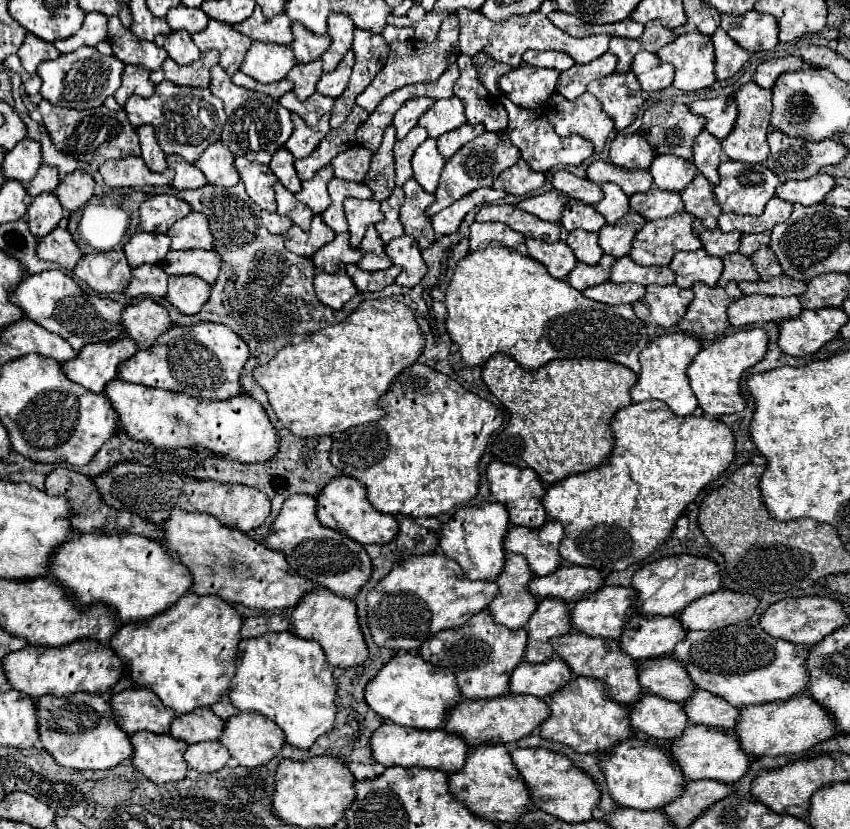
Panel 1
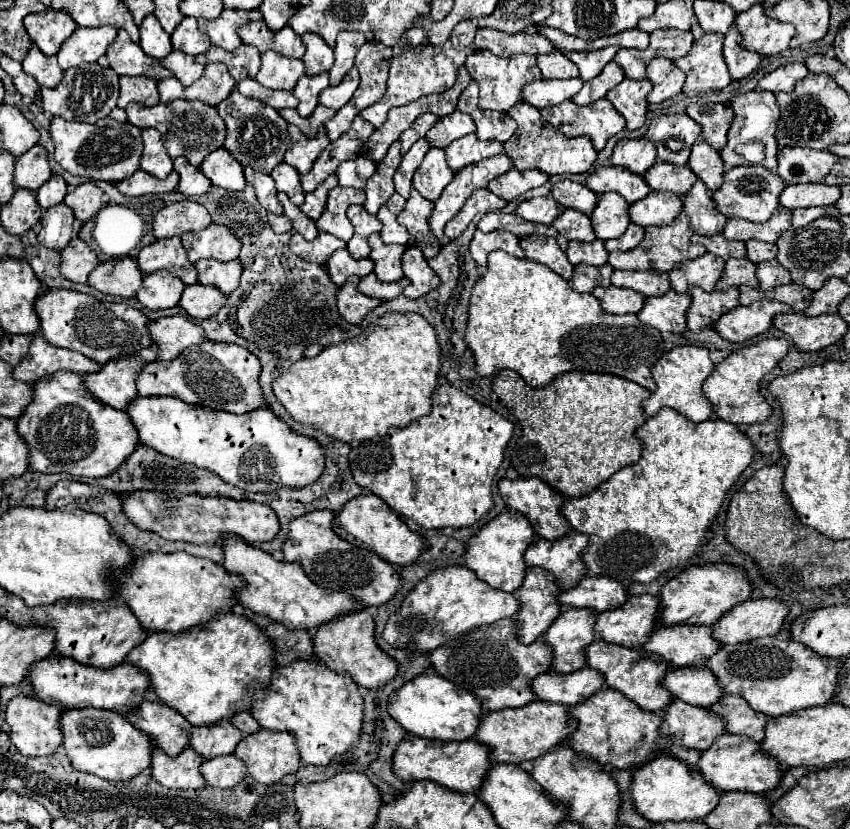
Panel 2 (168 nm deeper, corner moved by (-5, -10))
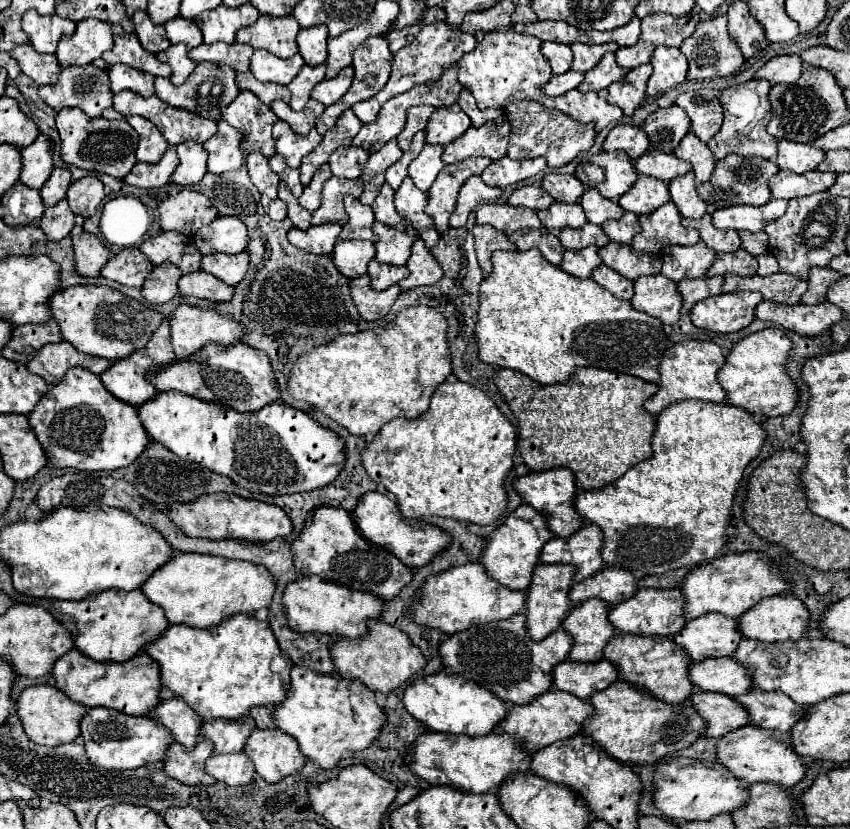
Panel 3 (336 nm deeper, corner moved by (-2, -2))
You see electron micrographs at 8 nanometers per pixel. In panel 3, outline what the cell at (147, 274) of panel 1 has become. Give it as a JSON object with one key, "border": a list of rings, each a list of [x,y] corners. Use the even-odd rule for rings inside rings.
{"border":[[[162,263],[162,265],[154,267],[154,271],[148,275],[148,279],[142,287],[142,295],[154,305],[168,303],[178,295],[180,277],[182,277],[182,271],[176,265]]]}

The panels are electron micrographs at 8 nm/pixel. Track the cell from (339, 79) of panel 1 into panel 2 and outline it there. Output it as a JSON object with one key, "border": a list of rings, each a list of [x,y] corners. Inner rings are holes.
{"border":[[[353,67],[353,69],[349,71],[349,75],[343,77],[343,81],[341,81],[339,85],[327,87],[325,91],[319,93],[319,103],[337,111],[337,109],[341,109],[343,105],[349,103],[349,99],[353,97],[353,93],[355,93],[357,87],[359,87],[359,73],[357,73],[357,69]]]}

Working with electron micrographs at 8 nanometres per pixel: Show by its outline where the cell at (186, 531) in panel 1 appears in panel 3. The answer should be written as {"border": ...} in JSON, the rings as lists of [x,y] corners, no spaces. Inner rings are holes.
{"border":[[[302,577],[288,583],[284,591],[286,619],[294,631],[300,633],[326,633],[338,637],[362,637],[368,631],[370,619],[380,619],[384,611],[384,601],[362,591],[352,591],[344,585],[312,577]]]}

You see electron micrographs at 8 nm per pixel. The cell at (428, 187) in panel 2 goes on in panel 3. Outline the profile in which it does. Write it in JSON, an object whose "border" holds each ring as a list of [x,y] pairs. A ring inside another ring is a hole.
{"border":[[[426,145],[420,151],[420,155],[410,163],[410,177],[418,189],[428,191],[432,187],[436,175],[444,169],[440,157],[442,157],[440,145]]]}

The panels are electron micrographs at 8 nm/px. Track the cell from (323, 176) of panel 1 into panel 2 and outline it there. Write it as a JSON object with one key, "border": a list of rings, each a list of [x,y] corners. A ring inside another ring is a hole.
{"border":[[[329,175],[315,191],[305,195],[305,203],[301,205],[301,211],[307,213],[313,221],[317,221],[325,209],[327,203],[327,193],[337,185],[337,175]]]}

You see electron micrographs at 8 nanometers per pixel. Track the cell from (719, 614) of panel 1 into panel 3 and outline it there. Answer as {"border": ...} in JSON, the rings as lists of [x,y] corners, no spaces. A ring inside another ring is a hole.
{"border":[[[778,595],[778,597],[762,599],[750,611],[746,611],[746,615],[738,619],[738,629],[742,631],[744,637],[764,643],[800,641],[808,633],[808,621],[810,621],[810,613],[804,607],[804,603],[800,603],[800,599],[796,599],[794,595]]]}

